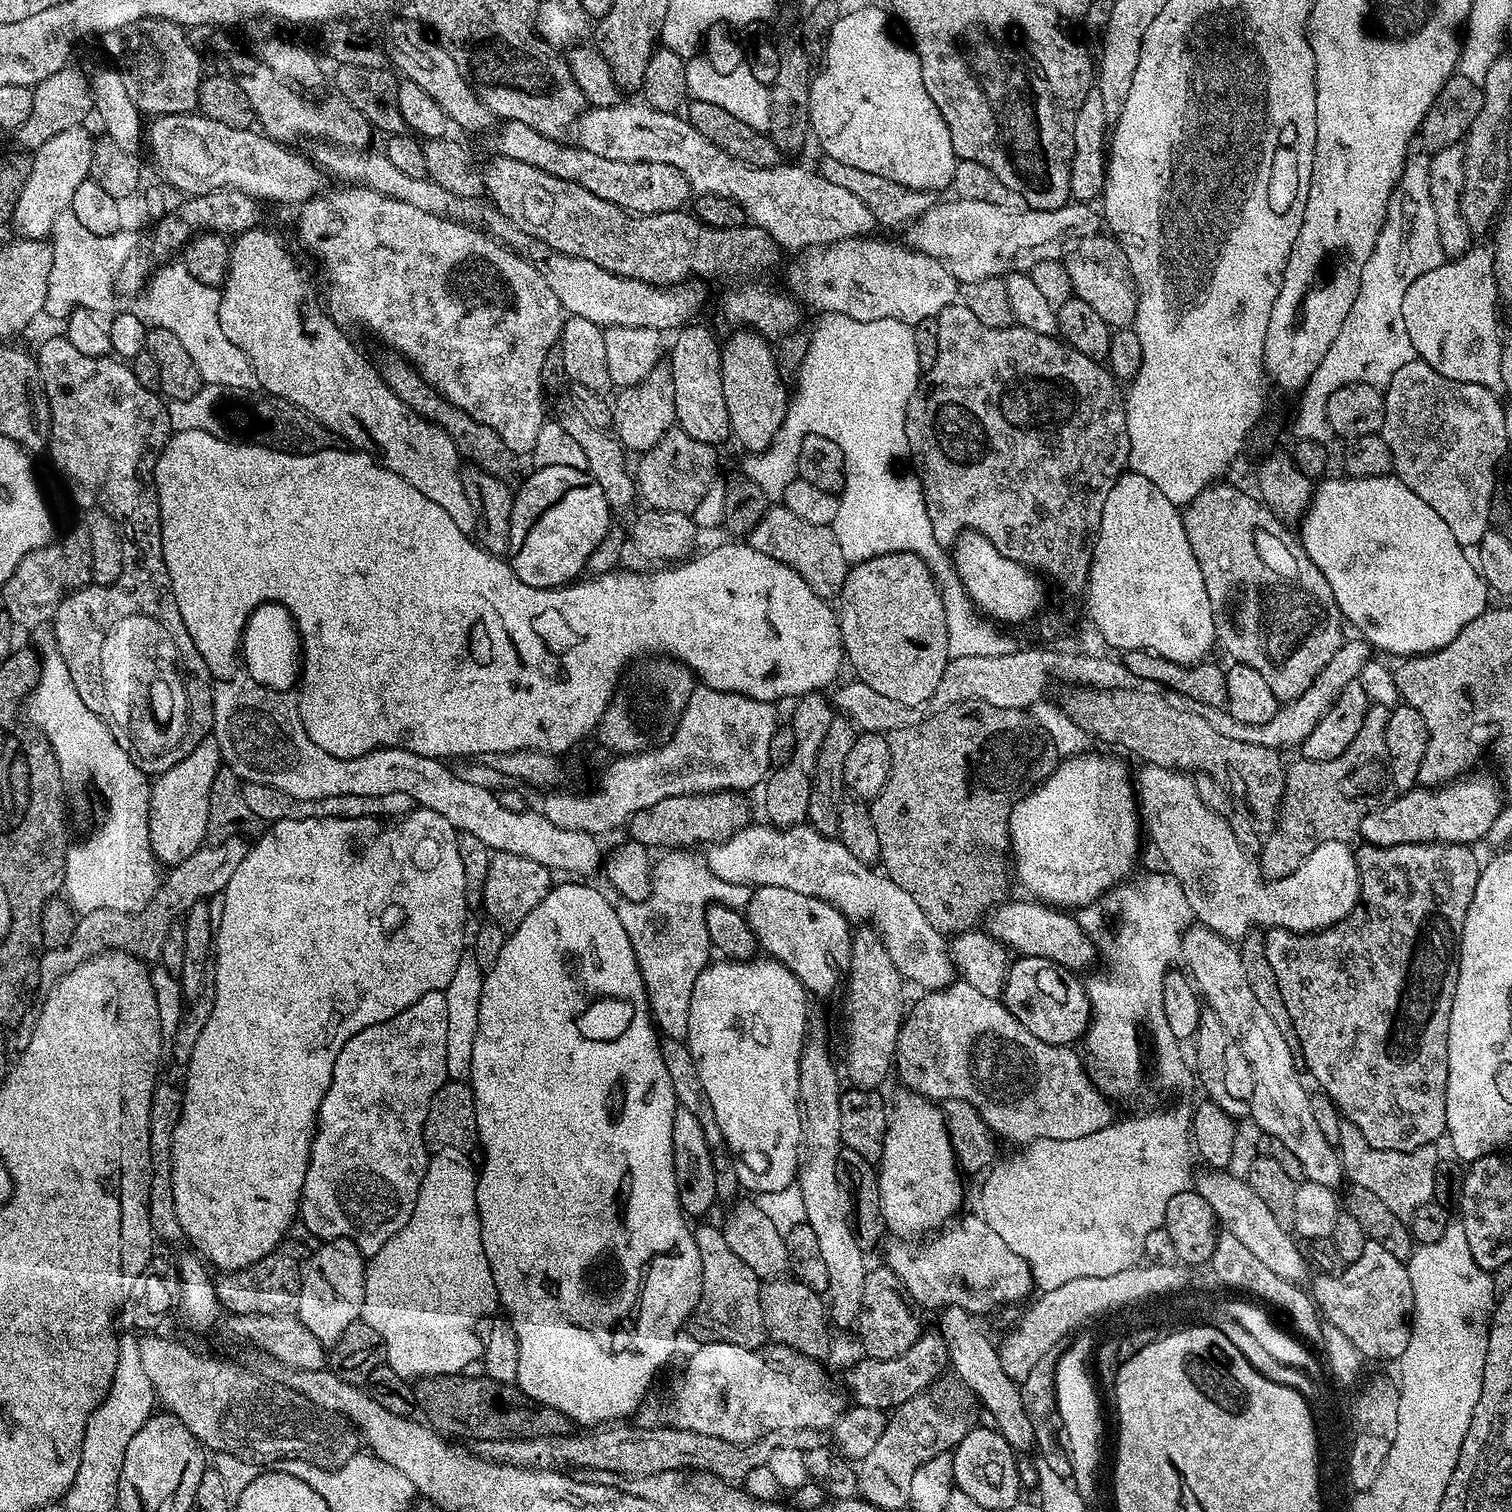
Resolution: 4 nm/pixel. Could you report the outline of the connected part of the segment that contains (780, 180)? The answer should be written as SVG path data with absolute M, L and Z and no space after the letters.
M617 102L605 108L585 107L584 113L578 117L574 125L574 140L579 147L590 150L590 154L599 154L601 158L610 158L629 164L668 164L677 168L688 180L688 187L693 193L718 194L722 198L730 198L738 206L742 206L745 217L755 227L766 230L774 238L781 249L799 250L818 246L819 244L837 244L840 240L855 240L869 235L871 228L877 227L874 214L854 194L850 194L842 186L834 182L826 182L819 171L799 168L796 164L781 162L774 168L759 168L753 164L742 162L726 150L718 150L710 138L702 138L698 130L683 115L676 112L660 112L650 108L643 102L624 104Z

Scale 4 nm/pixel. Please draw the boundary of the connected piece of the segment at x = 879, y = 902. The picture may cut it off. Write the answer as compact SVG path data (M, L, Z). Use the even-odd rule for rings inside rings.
M872 866L865 867L864 872L864 912L869 916L871 927L876 929L890 954L890 962L904 977L905 981L914 983L920 990L939 990L947 988L957 979L956 966L949 952L949 941L945 933L934 930L922 914L922 906L898 886L887 874L881 874ZM880 875L880 876L879 876ZM945 940L945 941L944 941Z

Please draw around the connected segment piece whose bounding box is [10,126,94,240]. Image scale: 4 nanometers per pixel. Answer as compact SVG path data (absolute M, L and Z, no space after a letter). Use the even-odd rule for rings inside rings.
M77 126L75 128L67 128L58 134L54 134L46 142L42 142L42 146L35 149L34 155L31 157L32 172L26 178L26 186L22 186L22 194L16 199L16 209L12 212L10 221L11 227L16 227L21 237L29 240L43 240L52 231L55 220L63 212L69 211L69 204L72 203L75 190L79 184L89 179L90 158L92 157L92 145L94 136L87 132L87 127Z

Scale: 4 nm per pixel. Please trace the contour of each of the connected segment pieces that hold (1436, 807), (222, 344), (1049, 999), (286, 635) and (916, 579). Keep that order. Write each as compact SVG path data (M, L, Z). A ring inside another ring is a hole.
M1495 775L1481 780L1457 778L1439 786L1417 786L1401 791L1379 808L1362 818L1359 839L1373 844L1377 850L1403 844L1467 844L1476 843L1491 833L1502 807L1502 788Z
M183 262L168 264L160 268L152 276L152 281L144 288L144 293L130 304L131 311L136 313L148 328L170 330L182 346L186 346L186 354L194 358L194 366L198 366L198 374L205 384L241 388L256 388L258 381L256 371L250 358L226 334L218 322L218 306L221 289L198 282L190 274Z
M1020 956L1008 965L1002 1002L1042 1042L1071 1045L1079 1041L1089 1028L1090 1011L1085 983L1076 978L1077 973L1063 968L1053 960L1037 956Z
M272 601L259 604L247 618L241 640L240 656L242 666L246 668L245 675L254 681L257 687L264 687L268 691L282 694L282 691L297 685L302 672L302 641L296 628L296 621L289 614L289 610Z
M891 552L890 554L882 554L869 560L853 563L849 567L844 584L840 588L838 603L840 603L840 608L838 604L840 642L844 646L847 663L850 665L850 668L852 664L853 670L856 671L856 674L854 674L855 679L865 683L866 686L870 686L873 690L878 690L883 697L892 698L896 702L900 702L902 706L918 707L925 705L937 689L938 682L942 679L942 672L946 669L950 659L947 652L946 610L943 609L943 600L940 597L939 586L932 576L931 570L927 568L926 562L916 552Z

